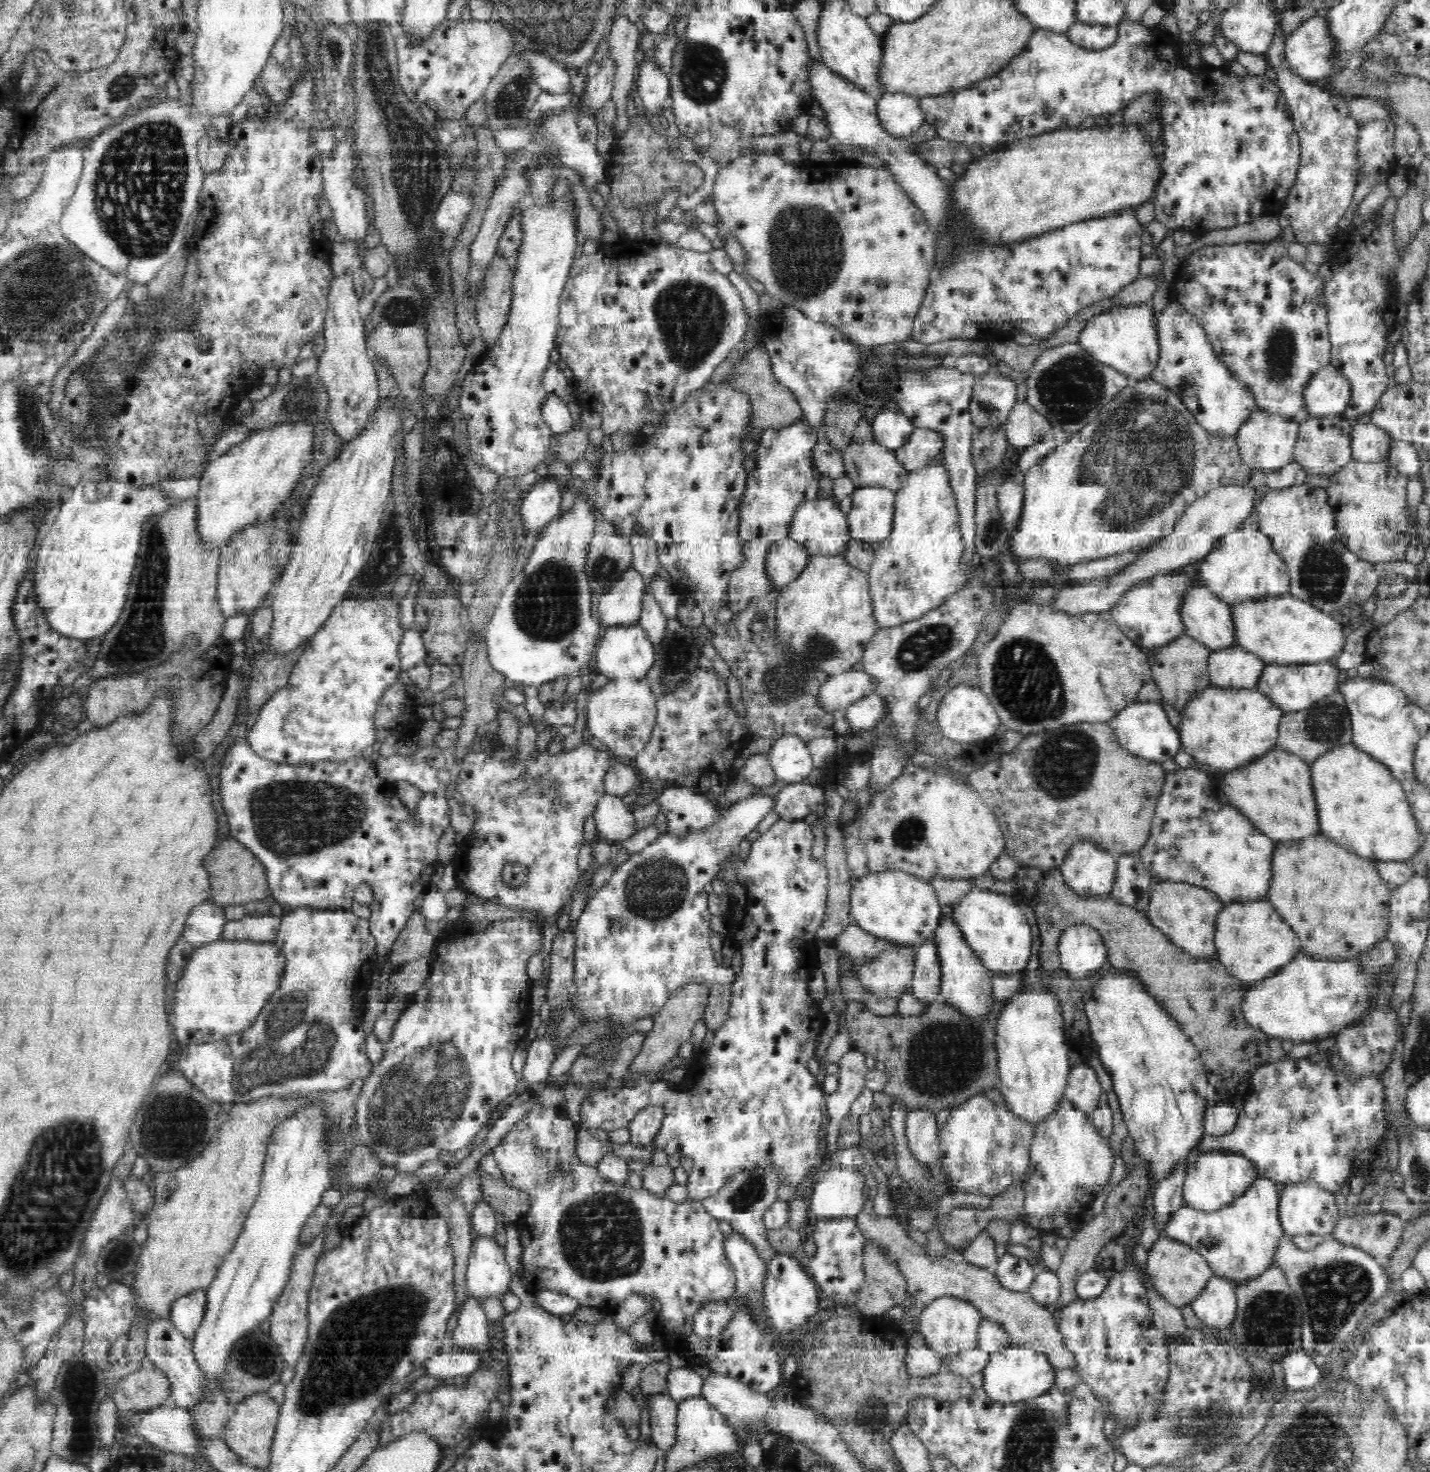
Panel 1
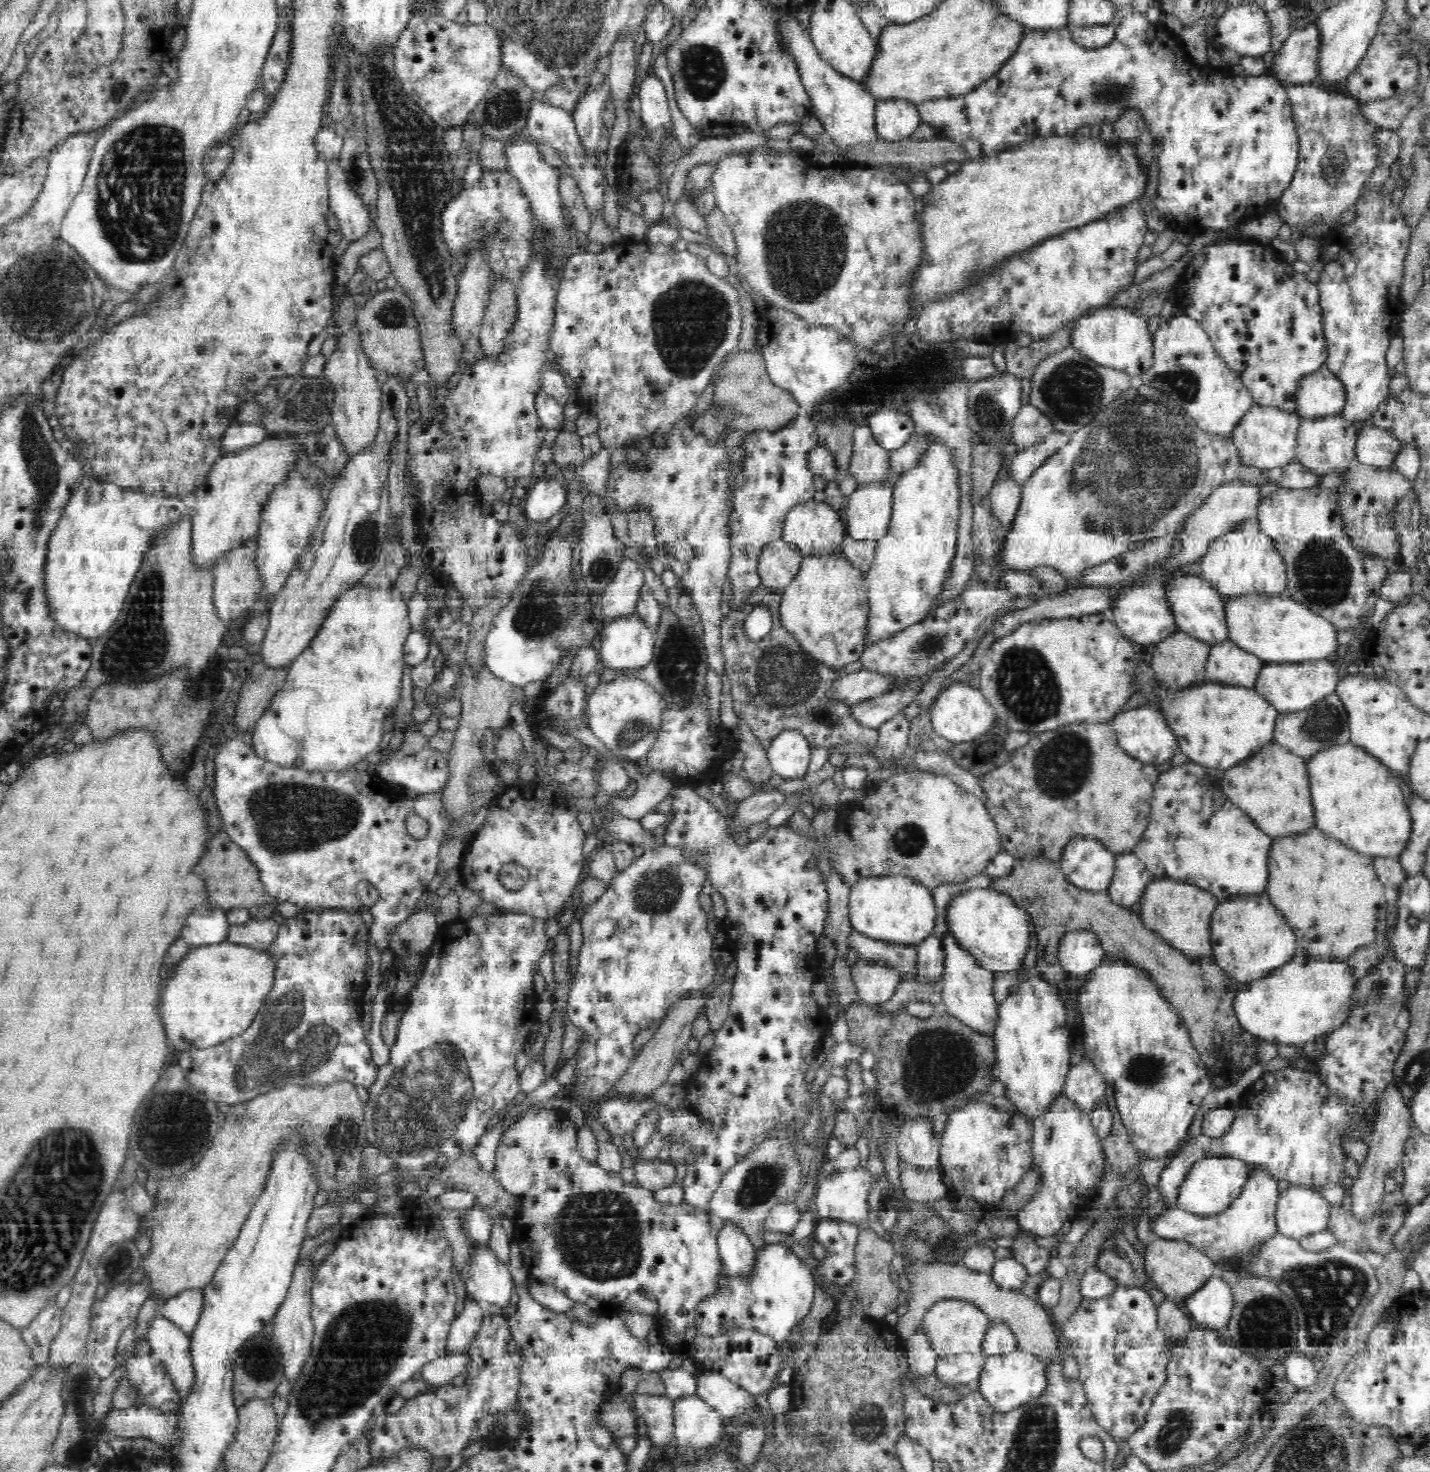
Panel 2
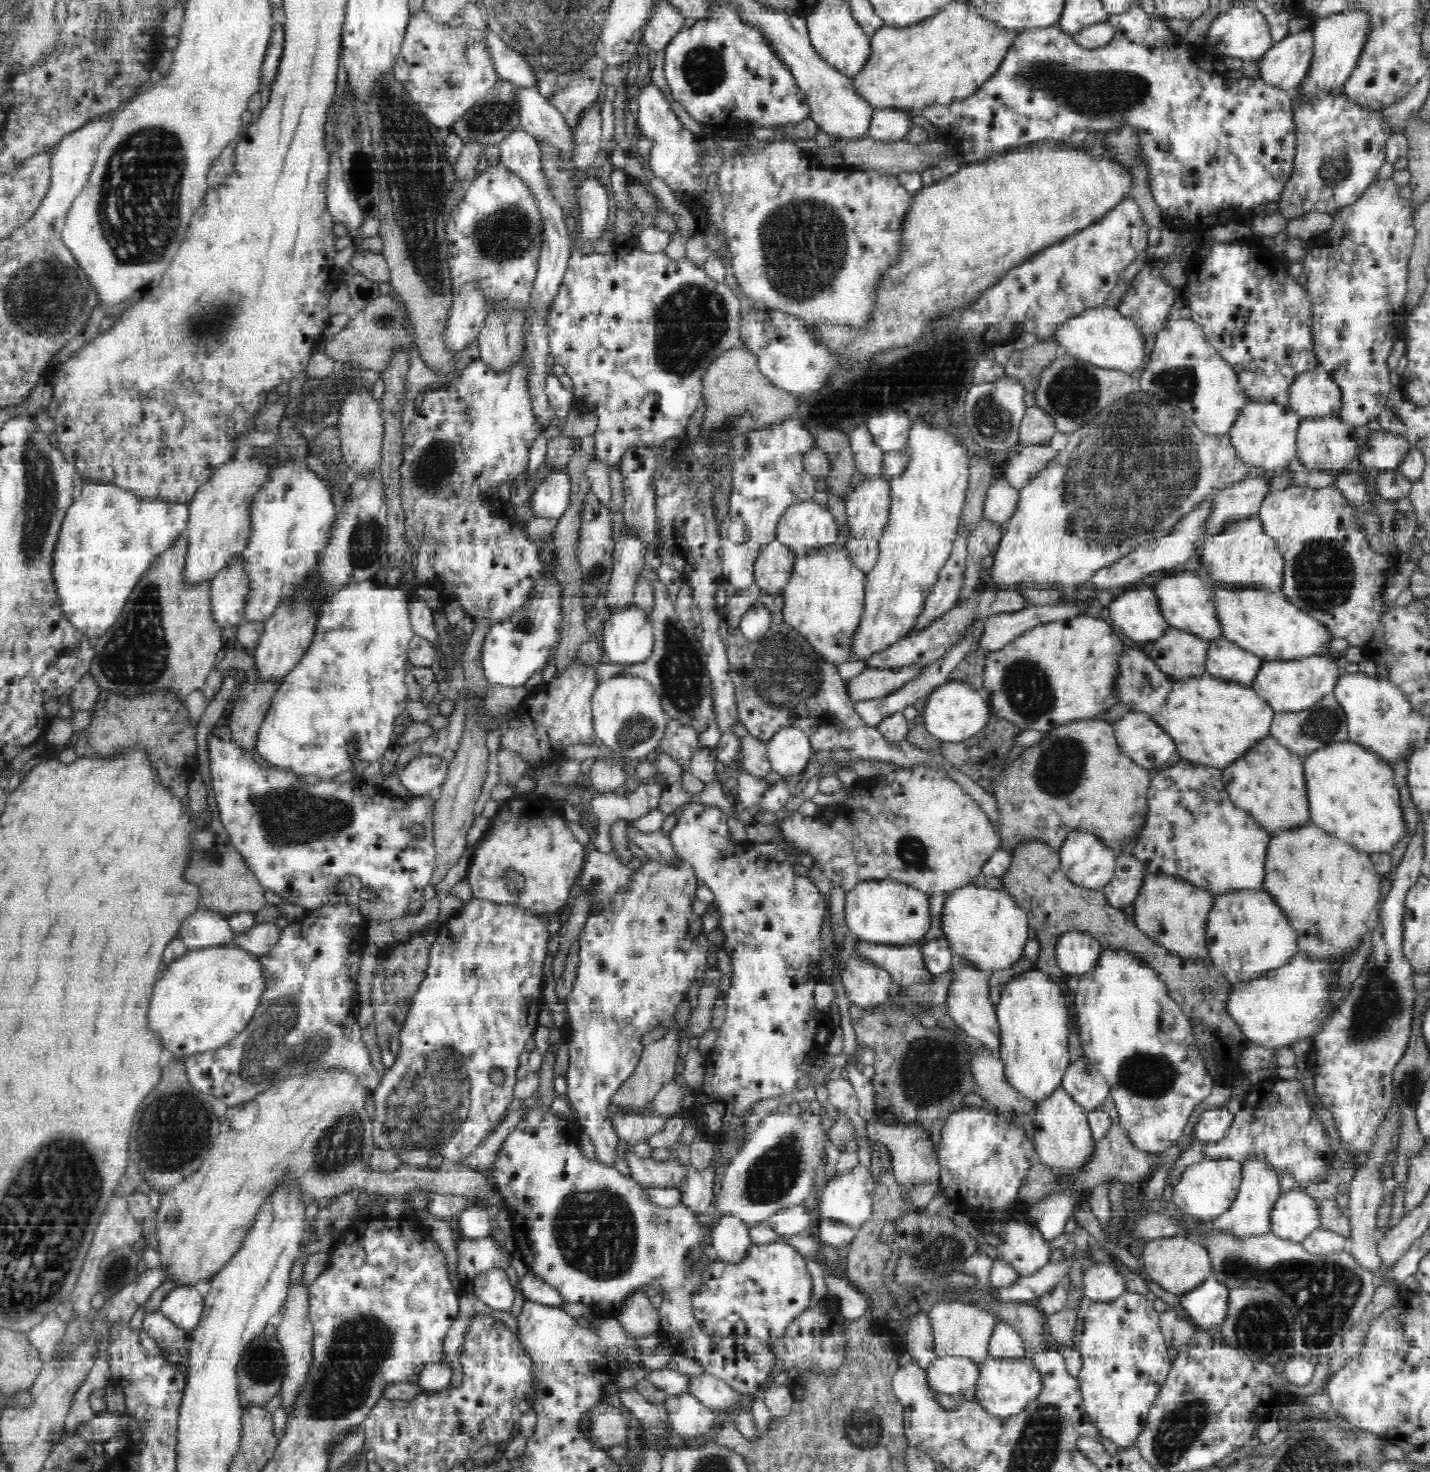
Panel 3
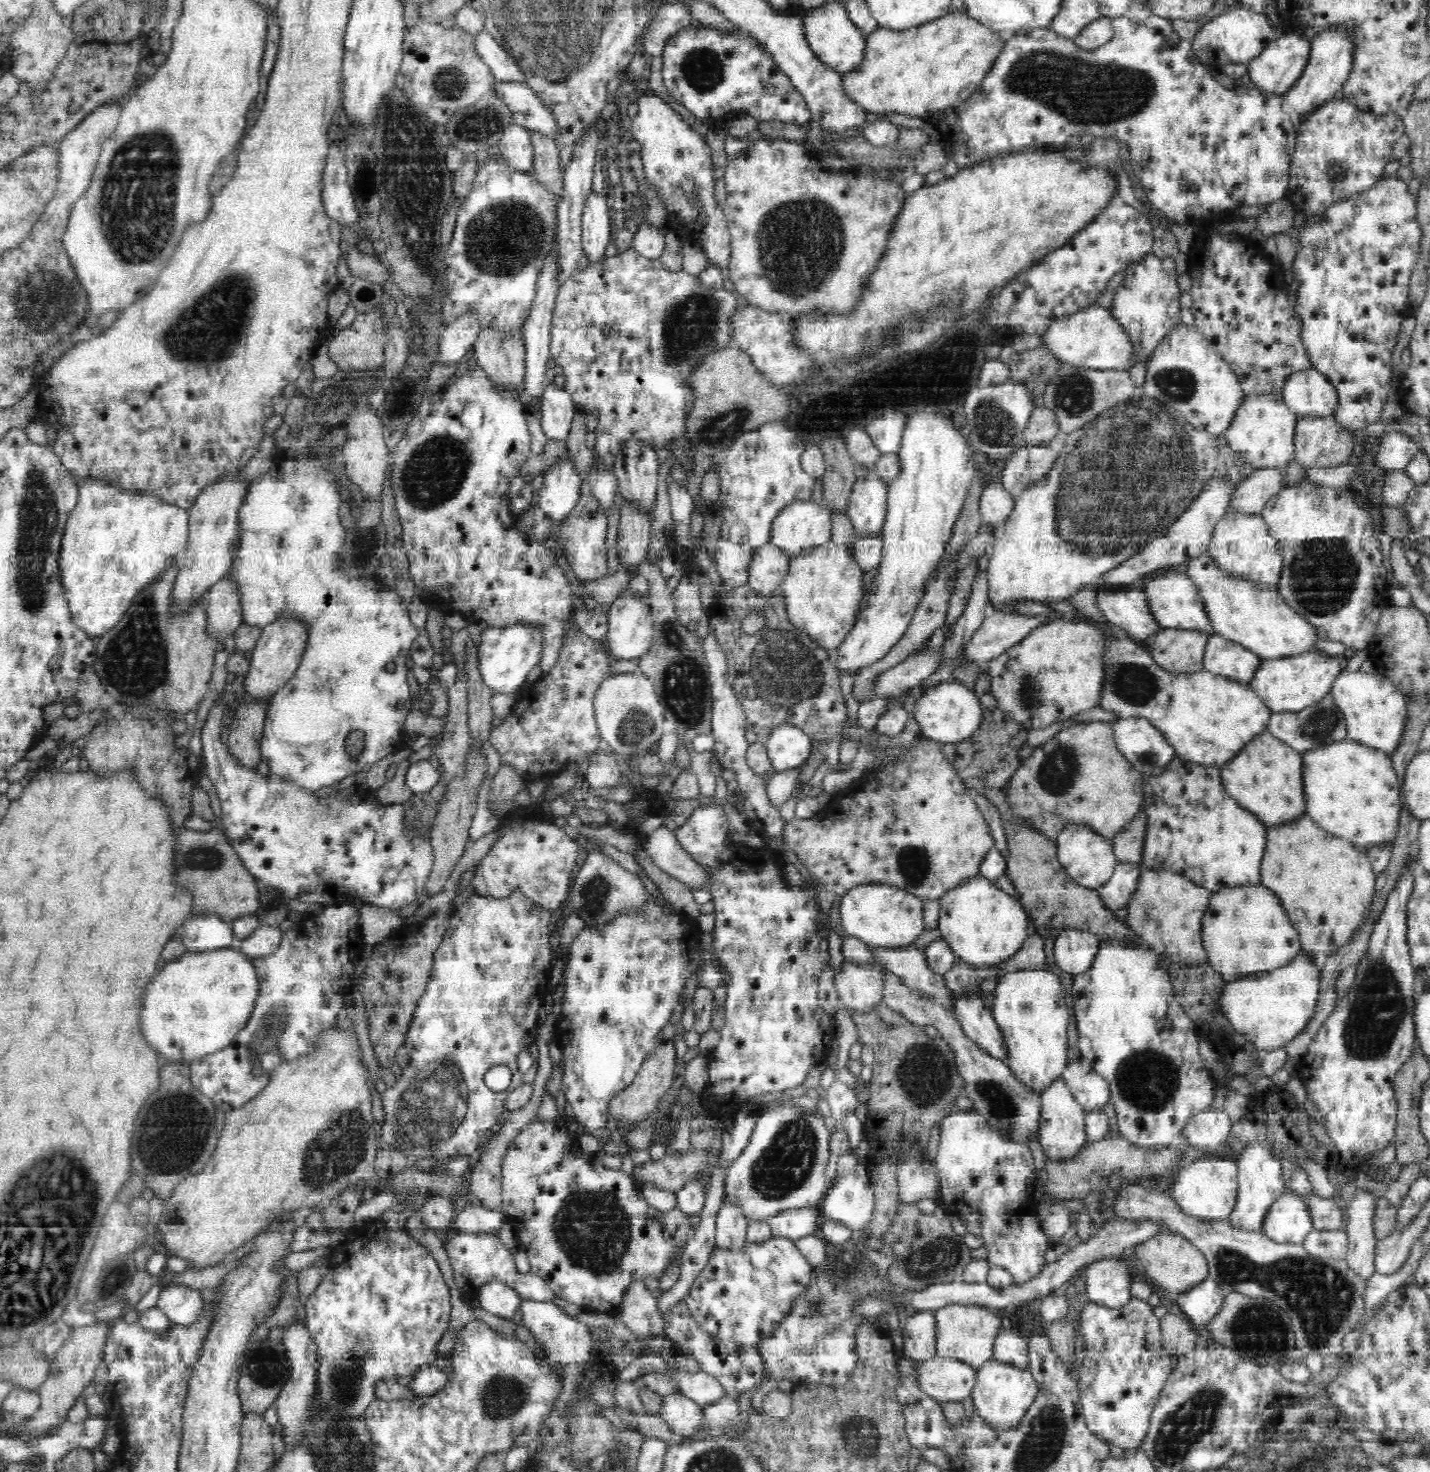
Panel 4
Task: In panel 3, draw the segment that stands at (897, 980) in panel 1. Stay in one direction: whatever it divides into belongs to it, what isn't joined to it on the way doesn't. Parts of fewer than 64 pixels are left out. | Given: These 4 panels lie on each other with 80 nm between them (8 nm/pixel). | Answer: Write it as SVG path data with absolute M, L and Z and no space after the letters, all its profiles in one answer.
M848 958L839 975L842 990L846 992L850 1004L860 1008L888 1002L889 990L894 988L893 976L890 973L863 958Z

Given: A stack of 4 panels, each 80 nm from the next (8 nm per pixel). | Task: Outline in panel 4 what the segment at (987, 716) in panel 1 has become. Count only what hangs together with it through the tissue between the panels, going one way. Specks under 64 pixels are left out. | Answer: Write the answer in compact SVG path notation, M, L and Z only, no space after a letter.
M948 680L927 688L917 698L912 718L920 725L920 734L943 744L960 742L982 722L982 701L980 696L957 680Z

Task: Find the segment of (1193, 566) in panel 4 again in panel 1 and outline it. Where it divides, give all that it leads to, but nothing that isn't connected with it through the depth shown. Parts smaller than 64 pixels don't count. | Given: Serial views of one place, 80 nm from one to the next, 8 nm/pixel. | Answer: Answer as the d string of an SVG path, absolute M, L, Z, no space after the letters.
M1290 594L1255 600L1254 602L1231 605L1237 644L1244 650L1260 657L1267 665L1295 665L1296 663L1317 663L1328 661L1338 656L1345 645L1344 623L1332 613L1314 608L1309 601L1304 601Z

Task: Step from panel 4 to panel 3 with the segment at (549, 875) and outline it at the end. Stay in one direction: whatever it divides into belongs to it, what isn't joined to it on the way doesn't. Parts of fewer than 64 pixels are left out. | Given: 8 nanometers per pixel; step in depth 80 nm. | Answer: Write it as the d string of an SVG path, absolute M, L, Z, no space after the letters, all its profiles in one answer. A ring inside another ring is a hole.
M520 798L520 800L510 800L502 806L500 814L496 814L492 828L486 838L486 842L480 846L474 862L468 872L468 882L472 886L473 896L478 900L486 900L495 904L510 904L511 906L522 905L530 910L535 916L547 918L556 917L561 911L571 903L572 886L576 886L576 878L585 863L585 844L576 842L572 832L562 820L563 813L552 806L552 800L544 804L542 810L534 810L532 802L534 798ZM506 872L518 872L524 876L524 888L518 895L510 893L508 884L504 879Z

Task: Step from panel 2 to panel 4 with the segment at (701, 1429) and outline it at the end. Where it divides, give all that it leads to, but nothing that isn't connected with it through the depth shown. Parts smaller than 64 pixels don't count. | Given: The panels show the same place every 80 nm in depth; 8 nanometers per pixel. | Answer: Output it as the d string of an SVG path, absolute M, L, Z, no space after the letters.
M678 1392L664 1397L660 1416L672 1433L690 1438L703 1426L705 1412L695 1401Z

